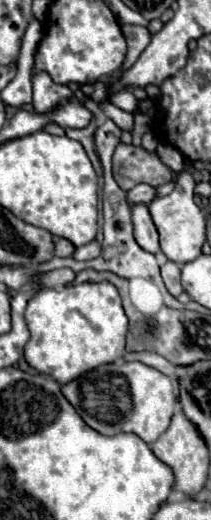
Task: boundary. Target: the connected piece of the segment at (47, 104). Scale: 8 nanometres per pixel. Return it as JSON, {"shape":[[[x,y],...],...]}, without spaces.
{"shape":[[[45,72],[33,76],[31,80],[33,80],[33,108],[37,114],[47,114],[55,110],[59,104],[75,98],[71,88],[55,84]]]}

